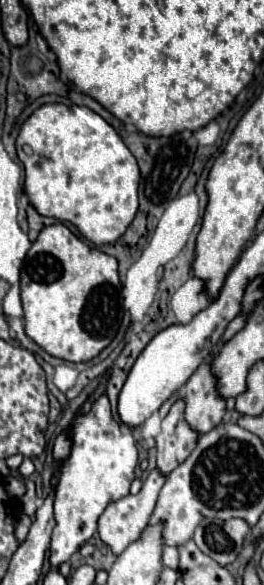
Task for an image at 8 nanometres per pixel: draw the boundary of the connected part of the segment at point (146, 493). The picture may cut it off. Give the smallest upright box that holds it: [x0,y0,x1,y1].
[99,468,167,556]

